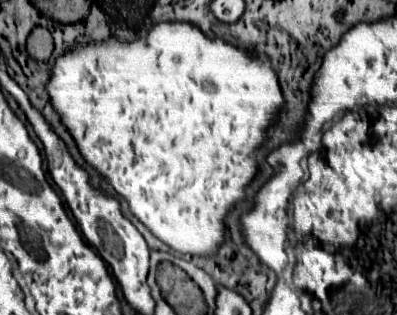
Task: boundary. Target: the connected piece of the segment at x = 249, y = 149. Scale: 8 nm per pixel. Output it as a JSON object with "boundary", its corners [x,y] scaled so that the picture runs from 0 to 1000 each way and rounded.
{"boundary":[[[408,67],[373,105],[373,117],[353,117],[353,130],[302,130],[292,117],[277,117],[272,130],[227,130],[222,143],[186,149],[161,162],[136,187],[131,238],[116,270],[126,333],[146,359],[156,397],[171,410],[181,441],[191,448],[191,467],[207,492],[207,505],[227,530],[247,530],[247,562],[267,575],[292,619],[302,619],[317,644],[327,676],[353,695],[353,708],[413,778],[423,778],[433,797],[474,803],[474,810],[534,810],[549,797],[549,784],[569,759],[569,721],[564,695],[574,670],[599,638],[620,632],[620,600],[640,575],[650,549],[650,498],[645,479],[675,448],[675,429],[685,410],[705,403],[705,365],[720,352],[720,321],[695,244],[695,225],[685,206],[675,206],[675,181],[655,181],[655,168],[625,168],[625,156],[605,156],[599,143],[574,143],[574,130],[554,130],[544,117],[524,117],[494,92],[494,79],[474,79],[458,67]]]}

